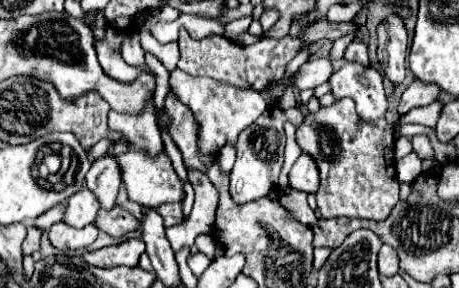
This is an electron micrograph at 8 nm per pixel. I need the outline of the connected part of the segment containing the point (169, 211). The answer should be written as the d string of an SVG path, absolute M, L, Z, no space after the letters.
M164 204L160 208L156 208L156 212L164 218L164 224L166 226L174 226L174 224L180 224L182 222L182 208L180 204Z

